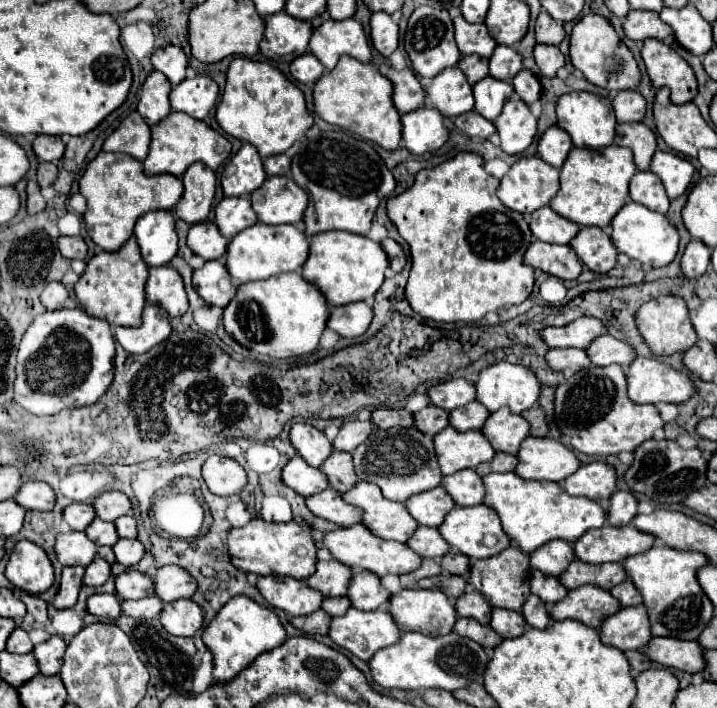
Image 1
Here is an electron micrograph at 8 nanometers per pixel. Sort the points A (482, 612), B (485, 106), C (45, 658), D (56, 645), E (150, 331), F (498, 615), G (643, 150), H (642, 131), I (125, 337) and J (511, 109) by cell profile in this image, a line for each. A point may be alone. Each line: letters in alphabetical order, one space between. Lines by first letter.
A
B
C D
E I
F
G H
J

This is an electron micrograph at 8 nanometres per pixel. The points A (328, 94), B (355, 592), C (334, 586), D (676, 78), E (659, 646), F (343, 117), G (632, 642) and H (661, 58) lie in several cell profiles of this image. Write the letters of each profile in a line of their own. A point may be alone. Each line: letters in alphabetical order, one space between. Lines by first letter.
A F
B
C
D H
E
G

